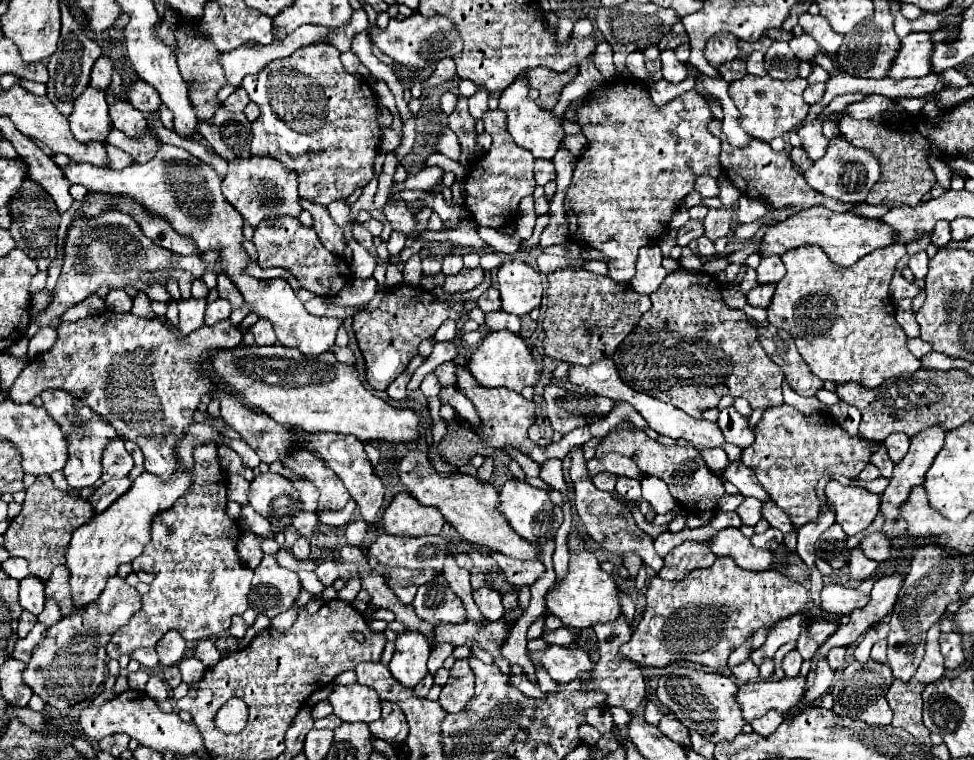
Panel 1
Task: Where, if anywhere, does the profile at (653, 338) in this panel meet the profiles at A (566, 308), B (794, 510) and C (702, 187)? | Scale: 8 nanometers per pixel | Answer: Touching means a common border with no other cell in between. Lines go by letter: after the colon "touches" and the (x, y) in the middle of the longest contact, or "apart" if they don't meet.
A: touches (634, 328)
B: touches (773, 406)
C: apart

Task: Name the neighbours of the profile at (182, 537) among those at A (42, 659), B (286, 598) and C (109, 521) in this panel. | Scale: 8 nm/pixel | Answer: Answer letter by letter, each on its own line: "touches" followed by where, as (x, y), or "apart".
A: touches (119, 628)
B: touches (249, 589)
C: touches (177, 499)

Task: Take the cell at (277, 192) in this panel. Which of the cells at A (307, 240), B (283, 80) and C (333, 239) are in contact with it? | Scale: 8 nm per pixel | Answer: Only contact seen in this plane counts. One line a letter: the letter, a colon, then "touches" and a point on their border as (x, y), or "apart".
A: touches (275, 217)
B: touches (283, 168)
C: touches (300, 205)

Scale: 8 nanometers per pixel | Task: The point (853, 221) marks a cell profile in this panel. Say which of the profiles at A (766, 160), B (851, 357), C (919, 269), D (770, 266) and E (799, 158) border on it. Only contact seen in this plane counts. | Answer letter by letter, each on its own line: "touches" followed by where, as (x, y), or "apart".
A: touches (823, 206)
B: touches (831, 259)
C: apart
D: touches (771, 254)
E: apart

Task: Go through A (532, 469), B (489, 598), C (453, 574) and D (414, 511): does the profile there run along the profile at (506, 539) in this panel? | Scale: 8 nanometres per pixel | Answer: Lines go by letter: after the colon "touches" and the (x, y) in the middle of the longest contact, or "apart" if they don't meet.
A: apart
B: apart
C: apart
D: touches (426, 504)

